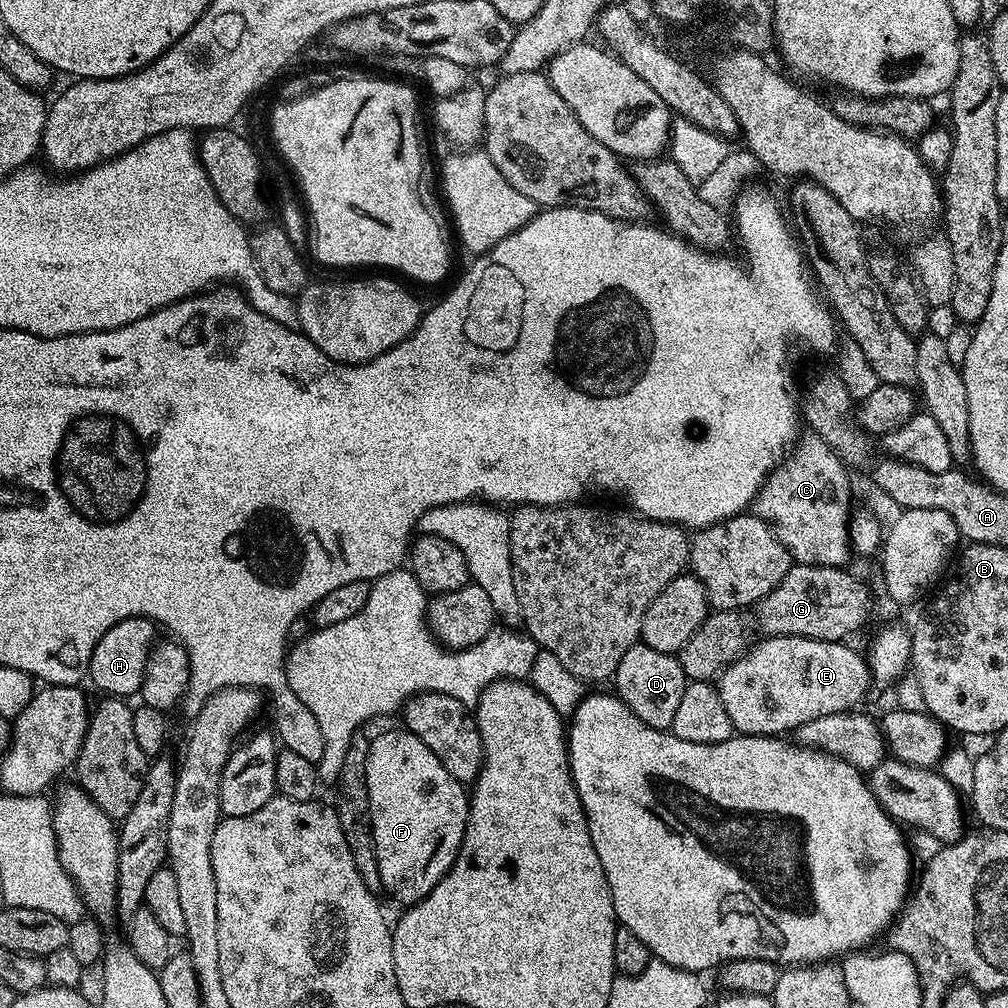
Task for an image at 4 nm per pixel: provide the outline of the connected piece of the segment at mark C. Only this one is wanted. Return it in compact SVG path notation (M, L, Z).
M801 435L778 467L768 474L768 479L760 487L754 501L754 512L776 531L776 537L782 542L782 546L786 546L795 563L844 568L847 560L854 556L852 542L848 538L848 522L854 511L849 469L838 458L838 454L834 454L834 450L830 450L830 446L822 442L820 436L807 435Z

